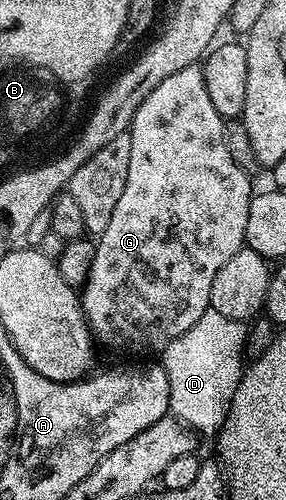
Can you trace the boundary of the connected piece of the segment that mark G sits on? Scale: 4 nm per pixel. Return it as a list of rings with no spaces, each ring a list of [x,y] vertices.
[[[200,64],[191,67],[183,67],[183,71],[175,71],[175,75],[167,75],[167,79],[163,79],[163,83],[159,83],[159,87],[155,87],[155,91],[151,91],[151,95],[147,95],[147,99],[143,99],[143,103],[139,103],[139,107],[135,111],[132,123],[129,124],[128,134],[131,139],[131,160],[127,166],[127,183],[123,186],[123,195],[119,199],[119,204],[115,206],[115,212],[112,213],[110,221],[107,223],[107,231],[103,231],[95,241],[95,259],[91,259],[91,271],[87,275],[83,288],[80,290],[81,310],[85,313],[85,322],[88,323],[90,331],[98,342],[101,341],[105,345],[130,345],[133,349],[157,349],[164,350],[166,345],[171,344],[175,339],[179,339],[179,335],[183,335],[183,331],[191,331],[191,327],[195,327],[195,323],[199,323],[199,315],[203,315],[210,307],[211,299],[211,283],[215,283],[215,275],[219,272],[219,267],[223,267],[223,263],[227,263],[227,259],[231,259],[231,255],[235,255],[239,250],[246,248],[245,232],[247,231],[247,213],[251,207],[251,199],[255,192],[255,186],[252,185],[250,174],[243,171],[243,167],[239,167],[239,163],[235,163],[235,159],[231,159],[231,151],[227,151],[227,139],[225,138],[225,127],[227,121],[219,115],[219,111],[215,111],[215,107],[211,103],[211,98],[207,96],[207,83],[205,82],[205,74]]]

